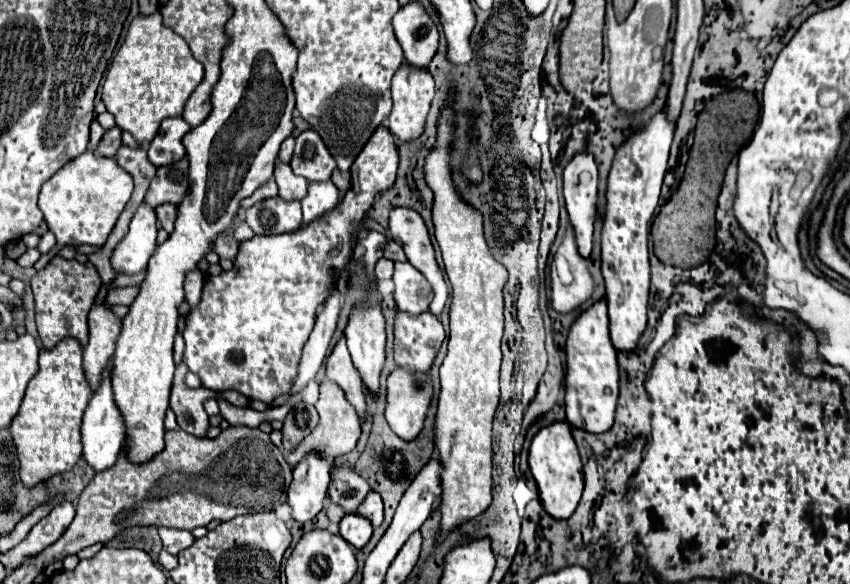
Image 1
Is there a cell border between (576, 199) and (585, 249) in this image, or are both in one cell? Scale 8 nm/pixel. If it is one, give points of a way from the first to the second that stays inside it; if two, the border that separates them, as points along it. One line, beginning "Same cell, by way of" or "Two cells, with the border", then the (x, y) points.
Same cell, by way of (583, 223)

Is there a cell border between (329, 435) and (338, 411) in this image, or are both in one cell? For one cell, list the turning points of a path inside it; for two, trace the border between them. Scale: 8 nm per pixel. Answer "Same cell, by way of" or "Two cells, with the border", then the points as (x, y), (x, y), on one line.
Same cell, by way of (337, 424)

